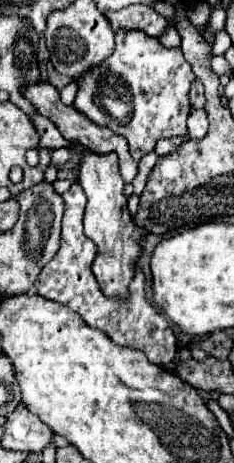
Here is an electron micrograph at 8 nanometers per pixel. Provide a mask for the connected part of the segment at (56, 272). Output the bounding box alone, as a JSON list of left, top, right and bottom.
[34,184,178,366]

